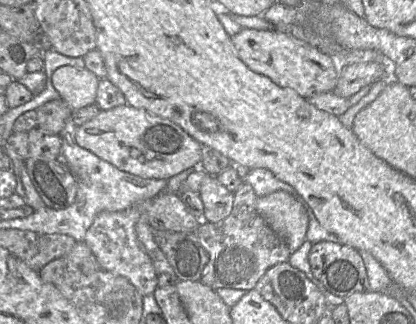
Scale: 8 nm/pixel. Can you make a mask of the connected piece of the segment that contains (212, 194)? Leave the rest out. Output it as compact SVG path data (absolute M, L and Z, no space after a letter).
M205 176L199 195L204 205L206 222L221 222L231 213L234 193L223 186L215 176Z

